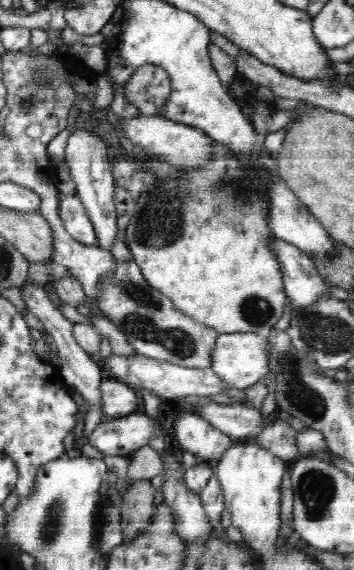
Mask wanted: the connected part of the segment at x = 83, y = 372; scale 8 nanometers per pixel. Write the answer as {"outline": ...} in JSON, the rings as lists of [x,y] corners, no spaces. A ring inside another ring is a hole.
{"outline":[[[26,280],[19,288],[29,312],[34,314],[36,318],[39,318],[39,320],[43,322],[45,330],[51,335],[51,338],[57,346],[58,367],[62,373],[64,384],[75,387],[75,390],[79,392],[84,399],[87,412],[84,415],[85,423],[82,432],[89,440],[89,436],[92,434],[92,431],[96,426],[106,419],[106,414],[102,412],[102,407],[100,407],[99,404],[100,384],[102,384],[103,380],[102,372],[100,372],[101,364],[91,357],[78,344],[78,341],[74,339],[74,335],[72,334],[74,323],[68,321],[68,319],[62,315],[62,311],[52,304],[52,301],[46,294],[44,287]]]}

